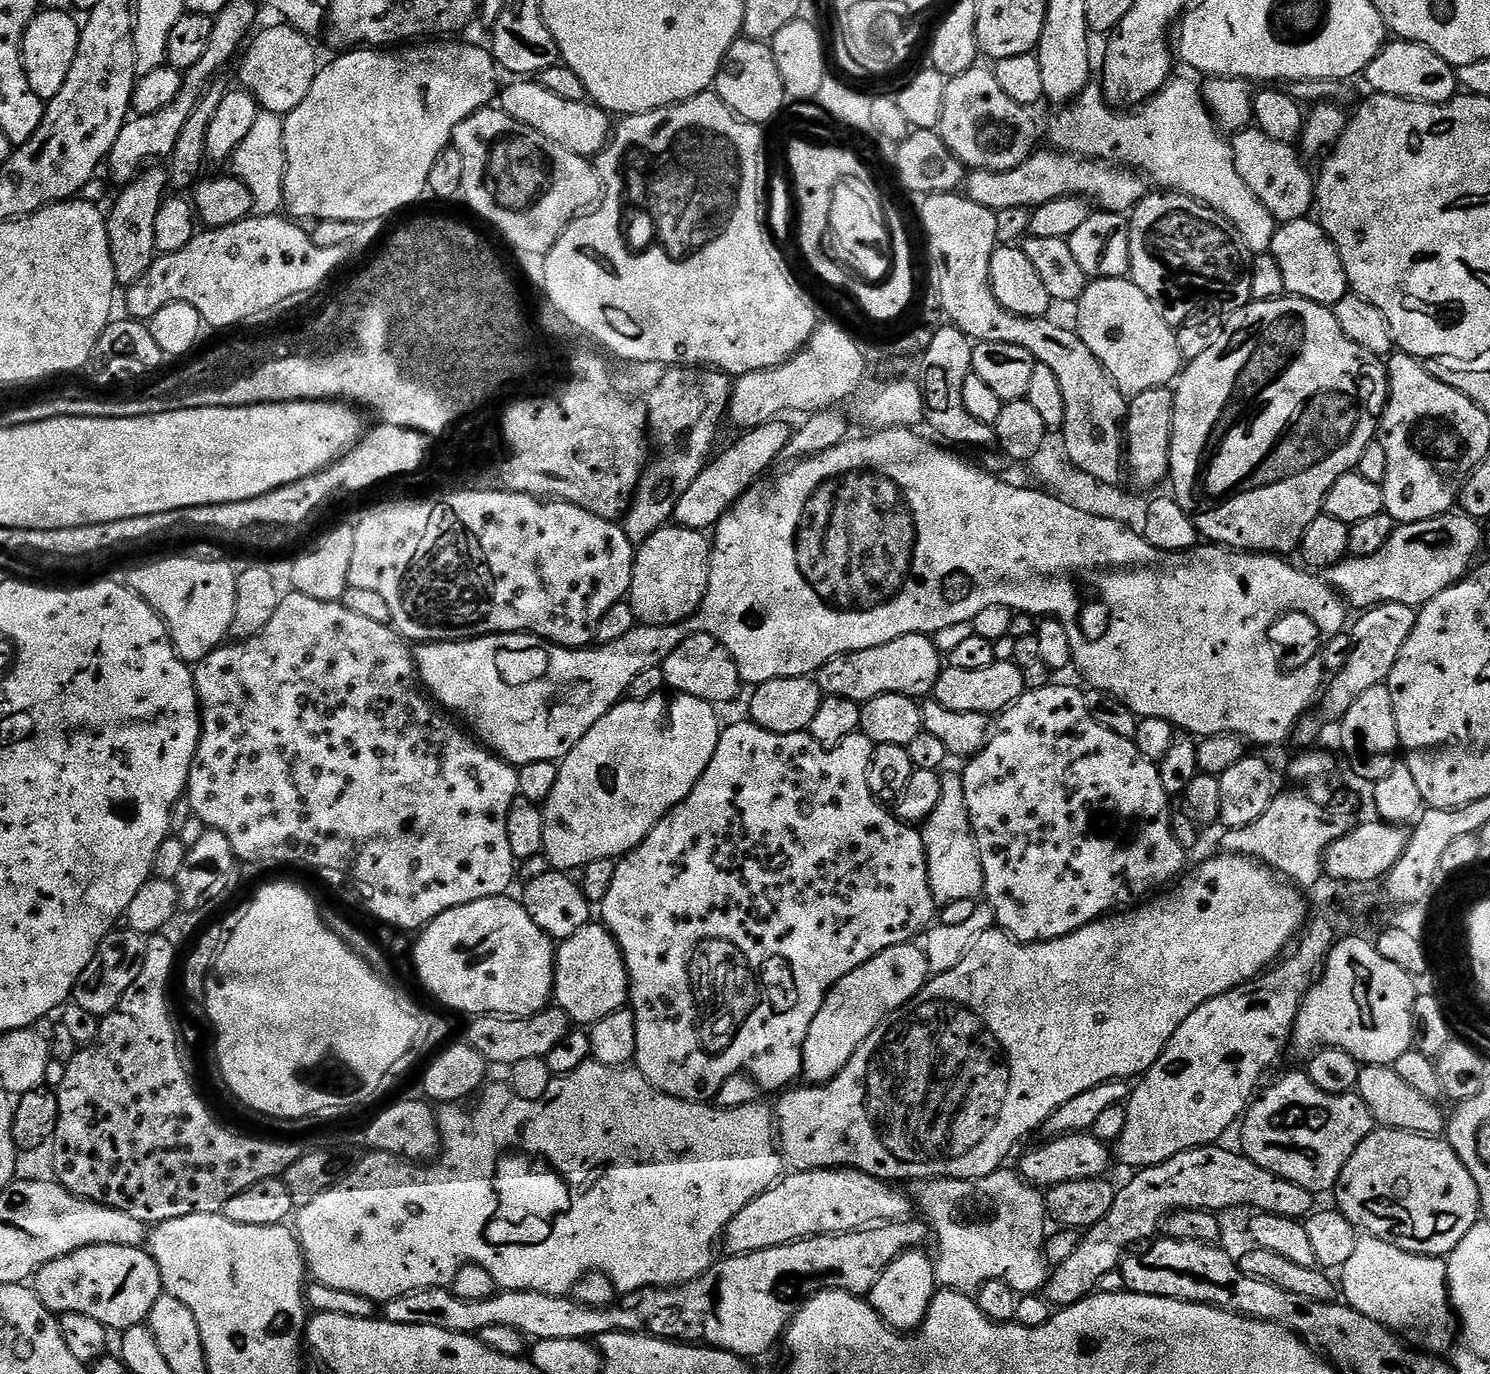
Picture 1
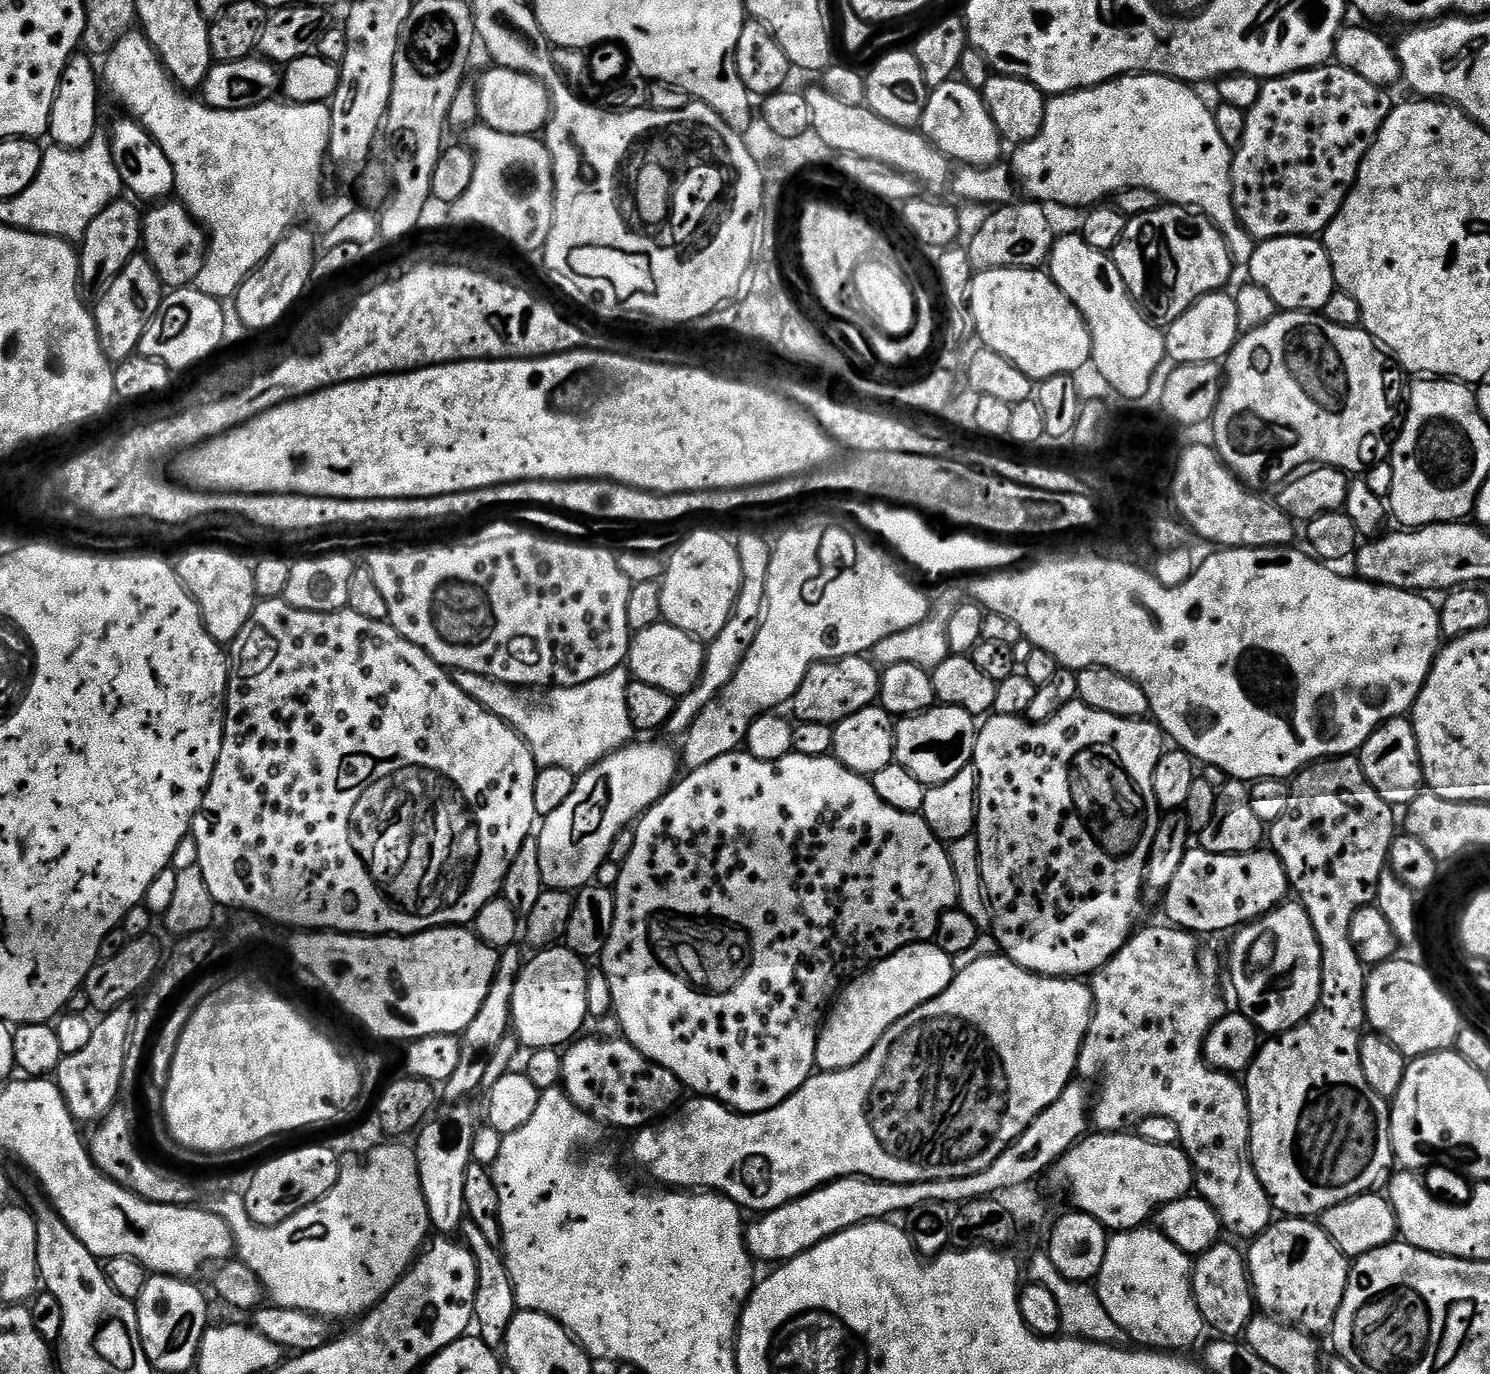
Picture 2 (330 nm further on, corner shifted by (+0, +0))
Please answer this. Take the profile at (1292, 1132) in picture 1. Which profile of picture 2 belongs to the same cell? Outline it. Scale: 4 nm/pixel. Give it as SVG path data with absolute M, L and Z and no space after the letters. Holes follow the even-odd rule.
M1355 755L1351 756L1338 756L1335 758L1329 758L1327 760L1317 760L1315 764L1309 764L1300 769L1296 773L1294 779L1290 784L1292 793L1290 794L1290 802L1286 802L1286 810L1282 814L1282 818L1278 818L1266 832L1266 840L1270 845L1271 851L1275 852L1277 858L1282 862L1282 866L1286 870L1288 875L1288 882L1291 891L1294 893L1295 899L1299 904L1305 908L1310 914L1310 922L1314 926L1314 934L1318 938L1320 943L1320 949L1322 950L1322 986L1320 987L1320 997L1318 998L1318 1006L1310 1015L1305 1018L1298 1026L1294 1026L1288 1032L1282 1032L1273 1035L1271 1038L1265 1039L1261 1043L1260 1051L1256 1053L1254 1062L1248 1068L1246 1075L1243 1077L1242 1083L1245 1092L1248 1093L1248 1117L1250 1118L1250 1142L1248 1147L1252 1153L1252 1165L1254 1170L1258 1174L1258 1178L1262 1182L1262 1186L1266 1190L1266 1194L1272 1200L1272 1207L1277 1213L1283 1214L1288 1218L1316 1218L1319 1217L1320 1213L1330 1210L1330 1206L1338 1206L1342 1202L1346 1202L1350 1198L1360 1196L1363 1192L1375 1189L1376 1183L1380 1180L1380 1175L1387 1170L1388 1167L1393 1167L1394 1157L1392 1154L1392 1114L1390 1111L1390 1104L1387 1099L1378 1094L1374 1094L1374 1090L1370 1090L1370 1082L1366 1082L1366 1074L1362 1074L1362 1062L1360 1061L1360 1042L1362 1039L1362 1033L1366 1028L1366 1017L1364 1015L1364 999L1366 998L1366 986L1368 985L1368 972L1366 971L1366 965L1360 961L1358 954L1354 954L1354 942L1350 942L1350 922L1354 922L1354 914L1358 910L1367 908L1376 904L1376 895L1378 894L1378 882L1382 878L1382 874L1388 868L1388 852L1392 849L1392 842L1398 835L1398 816L1395 816L1393 805L1387 804L1384 799L1378 794L1378 790L1374 790L1374 786L1370 786L1370 782L1366 778L1366 774L1362 770L1359 759Z

